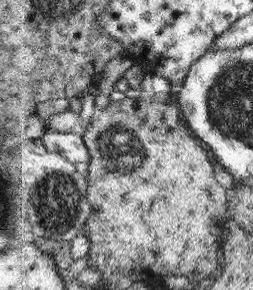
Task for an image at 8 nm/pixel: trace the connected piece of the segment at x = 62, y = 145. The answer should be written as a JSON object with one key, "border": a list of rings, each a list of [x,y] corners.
{"border":[[[44,130],[40,132],[47,147],[46,154],[64,157],[77,165],[77,171],[89,179],[89,163],[92,160],[91,152],[83,133],[55,132]]]}

